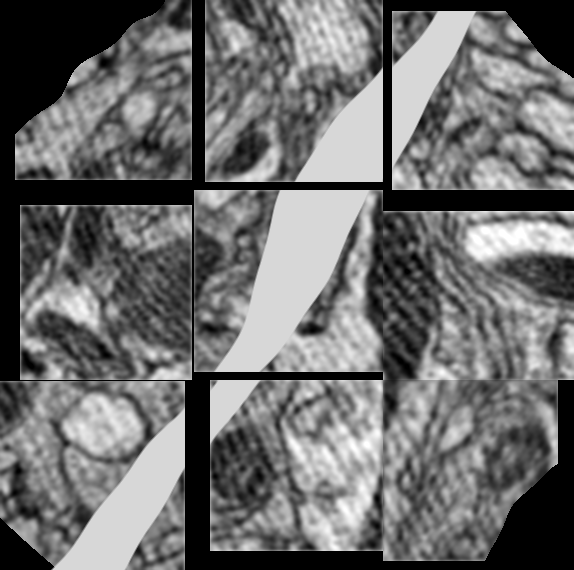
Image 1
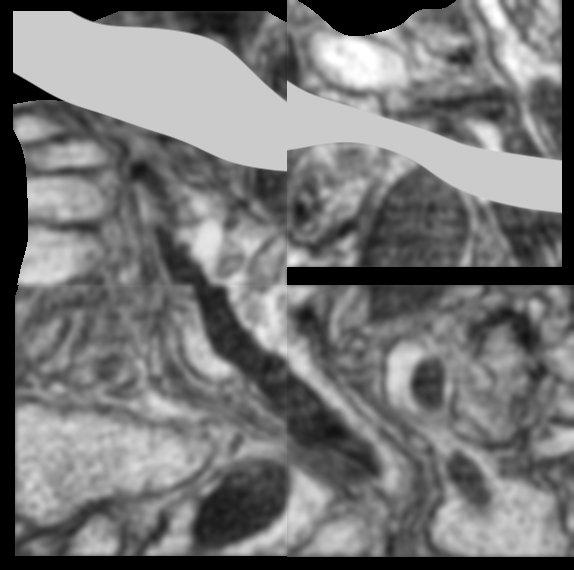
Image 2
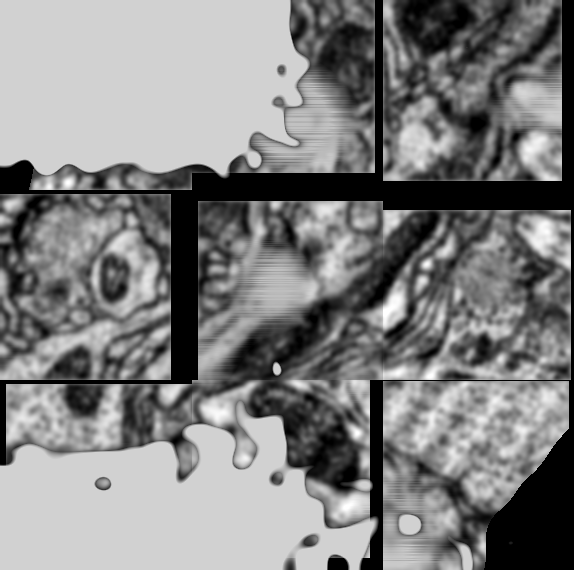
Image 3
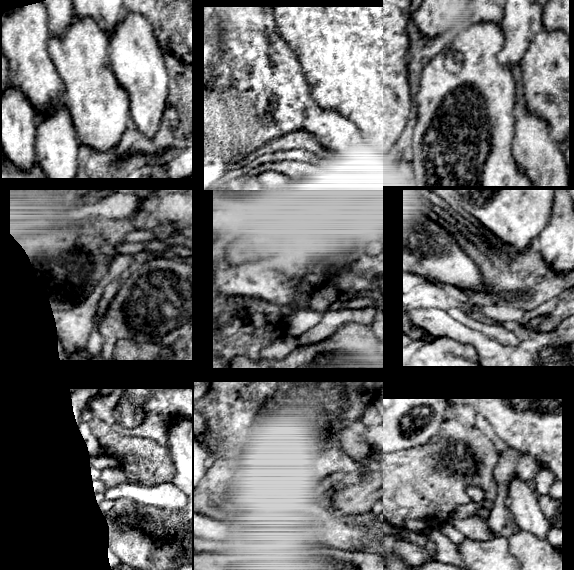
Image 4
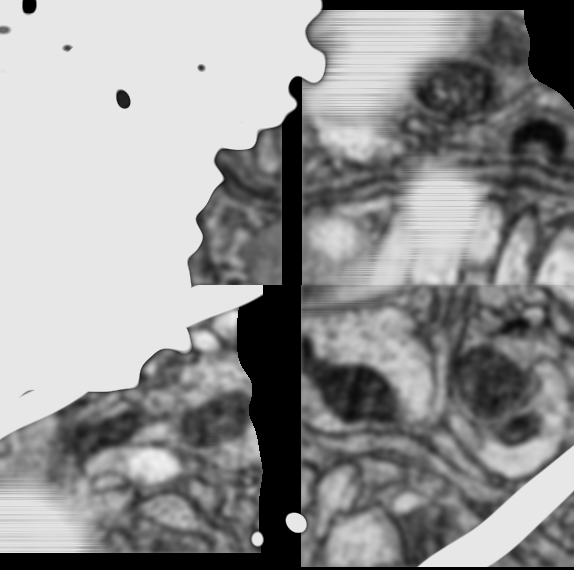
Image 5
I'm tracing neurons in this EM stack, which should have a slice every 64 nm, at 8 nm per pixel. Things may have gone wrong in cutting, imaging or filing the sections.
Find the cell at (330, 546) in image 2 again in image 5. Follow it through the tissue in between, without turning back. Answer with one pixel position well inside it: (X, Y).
(339, 489)

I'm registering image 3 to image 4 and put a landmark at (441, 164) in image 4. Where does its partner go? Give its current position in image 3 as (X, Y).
(299, 407)

